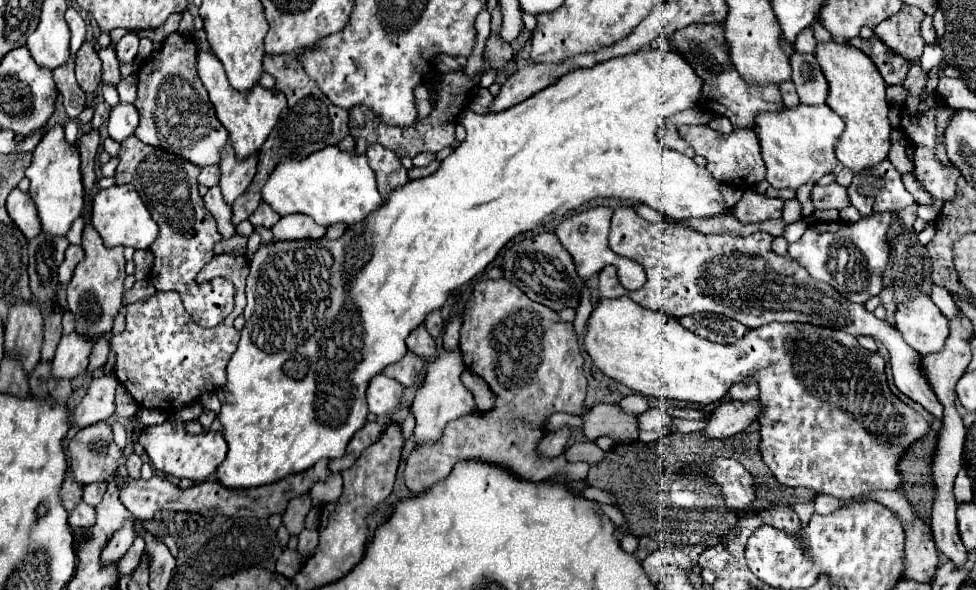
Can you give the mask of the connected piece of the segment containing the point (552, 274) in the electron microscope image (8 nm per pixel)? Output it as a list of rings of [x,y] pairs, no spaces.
[[[542,232],[532,238],[528,236],[520,236],[518,240],[512,238],[502,252],[502,272],[504,278],[514,286],[522,288],[522,292],[530,300],[540,302],[556,312],[562,308],[578,308],[580,304],[584,280],[574,272],[574,262],[570,254],[562,248],[562,244],[552,232]]]

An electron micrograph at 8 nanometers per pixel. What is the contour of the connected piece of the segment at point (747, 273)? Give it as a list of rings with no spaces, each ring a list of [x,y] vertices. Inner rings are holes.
[[[616,208],[610,226],[610,248],[618,256],[640,262],[646,270],[648,282],[644,288],[630,292],[616,280],[616,270],[604,268],[600,272],[600,298],[628,296],[642,308],[660,310],[666,316],[682,318],[694,314],[722,314],[742,322],[746,328],[760,328],[770,322],[800,322],[836,328],[852,336],[872,336],[880,340],[892,354],[892,374],[896,388],[910,400],[922,404],[934,418],[942,416],[942,404],[928,388],[918,354],[904,344],[900,332],[866,312],[862,304],[854,304],[838,294],[830,284],[814,280],[792,256],[776,254],[772,250],[772,236],[756,232],[738,236],[732,232],[702,234],[684,224],[648,222],[632,208]]]

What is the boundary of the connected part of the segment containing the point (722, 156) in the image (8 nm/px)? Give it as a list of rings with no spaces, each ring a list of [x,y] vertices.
[[[680,126],[678,132],[694,148],[696,154],[708,160],[706,168],[716,180],[724,184],[734,182],[734,186],[738,188],[746,188],[748,180],[750,180],[750,186],[764,180],[766,166],[760,156],[760,144],[758,144],[758,136],[754,130],[742,128],[742,130],[734,130],[732,134],[720,134],[720,132],[714,132],[710,126]]]

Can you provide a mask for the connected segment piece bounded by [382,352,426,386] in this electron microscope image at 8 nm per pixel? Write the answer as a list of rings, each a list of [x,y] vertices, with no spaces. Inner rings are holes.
[[[406,352],[406,356],[398,362],[394,362],[392,366],[386,366],[382,372],[394,380],[398,380],[404,386],[414,386],[416,378],[422,374],[426,360],[420,358],[414,352]]]

